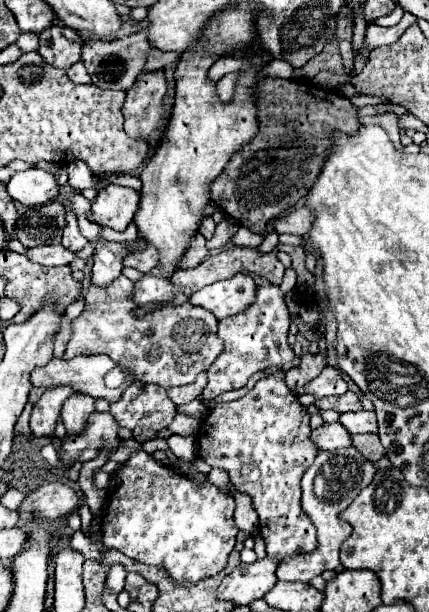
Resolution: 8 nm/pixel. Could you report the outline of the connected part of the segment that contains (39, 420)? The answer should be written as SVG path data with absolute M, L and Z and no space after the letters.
M50 386L34 404L30 416L30 432L34 438L56 438L56 424L60 418L60 408L66 398L70 398L76 390L72 386Z

